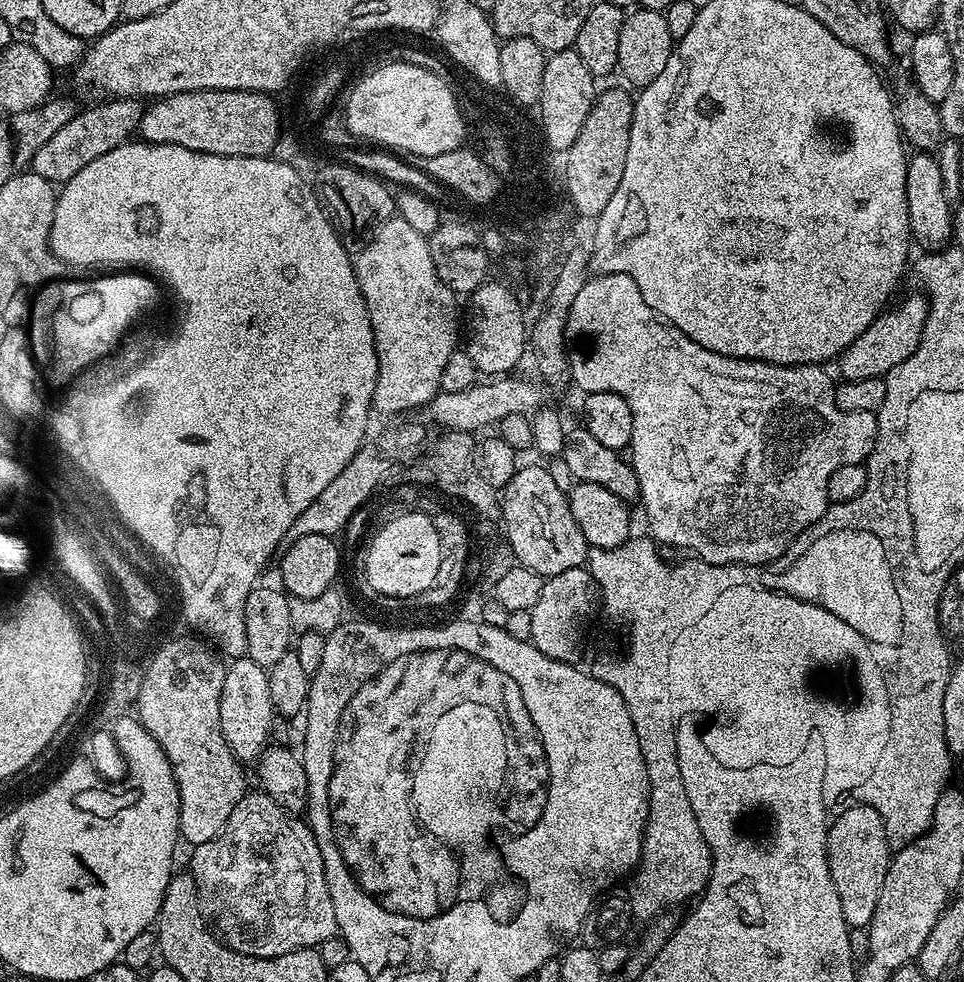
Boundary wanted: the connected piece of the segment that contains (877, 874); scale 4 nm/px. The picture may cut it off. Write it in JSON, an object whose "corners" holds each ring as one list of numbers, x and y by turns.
{"corners":[[864,802,857,808,848,808,837,820,835,817,831,821,828,830,828,865,838,898,842,898,842,910,849,929,867,929,868,923,874,918,874,906,878,906,893,855,894,848,886,834,886,826,871,803]]}

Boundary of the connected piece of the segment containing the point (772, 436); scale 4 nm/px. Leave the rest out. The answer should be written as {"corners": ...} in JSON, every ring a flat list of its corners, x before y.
{"corners":[[596,274,578,290,578,298,574,298,574,306,570,306,568,319,568,361,572,371,571,383,581,388,581,393,613,392,626,398,626,406,630,406,630,414,634,418,634,434,630,445,630,463,638,478,640,487,639,503,644,503,644,516,648,519,647,531,657,545,669,544,672,548,685,548,685,553,714,564,750,564,771,565,788,550,789,544,797,541,812,524,818,523,830,501,828,483,830,474,842,466,864,464,876,441,876,413,843,412,836,404,836,384,824,373,825,369,818,364,767,364,761,360,739,360,733,356,723,356,714,350,706,350,698,346,682,330,678,330,667,320,660,319,650,306,646,306,646,298,642,298,642,290,638,290,638,282,626,274]]}

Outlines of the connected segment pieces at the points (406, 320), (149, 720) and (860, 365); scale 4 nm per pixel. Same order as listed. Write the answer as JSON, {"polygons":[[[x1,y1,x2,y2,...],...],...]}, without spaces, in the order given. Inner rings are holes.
{"polygons":[[[401,218,381,224,372,239,355,253,354,263,362,296,366,298,366,308,370,310,370,324,374,330,378,354,378,382,373,405,384,412,423,409,441,391,442,370,457,352,462,340,462,308,456,305,457,293,450,291,446,282,438,278,434,270,434,258,430,258,428,236,414,230,409,222]],[[182,639,161,652,157,665,152,666,144,686,134,696,142,726,162,746,172,767,180,799,180,834,188,846,213,840,246,794,245,765,230,750,220,725,224,674,208,651]],[[919,295,908,296,900,301,897,299,891,307,877,316,876,321,862,335,854,338,854,342,844,348,838,357,844,380,885,377,890,370,894,370,894,366,906,362,906,358,910,358,914,350,918,350,926,326,929,301,927,295]]]}

